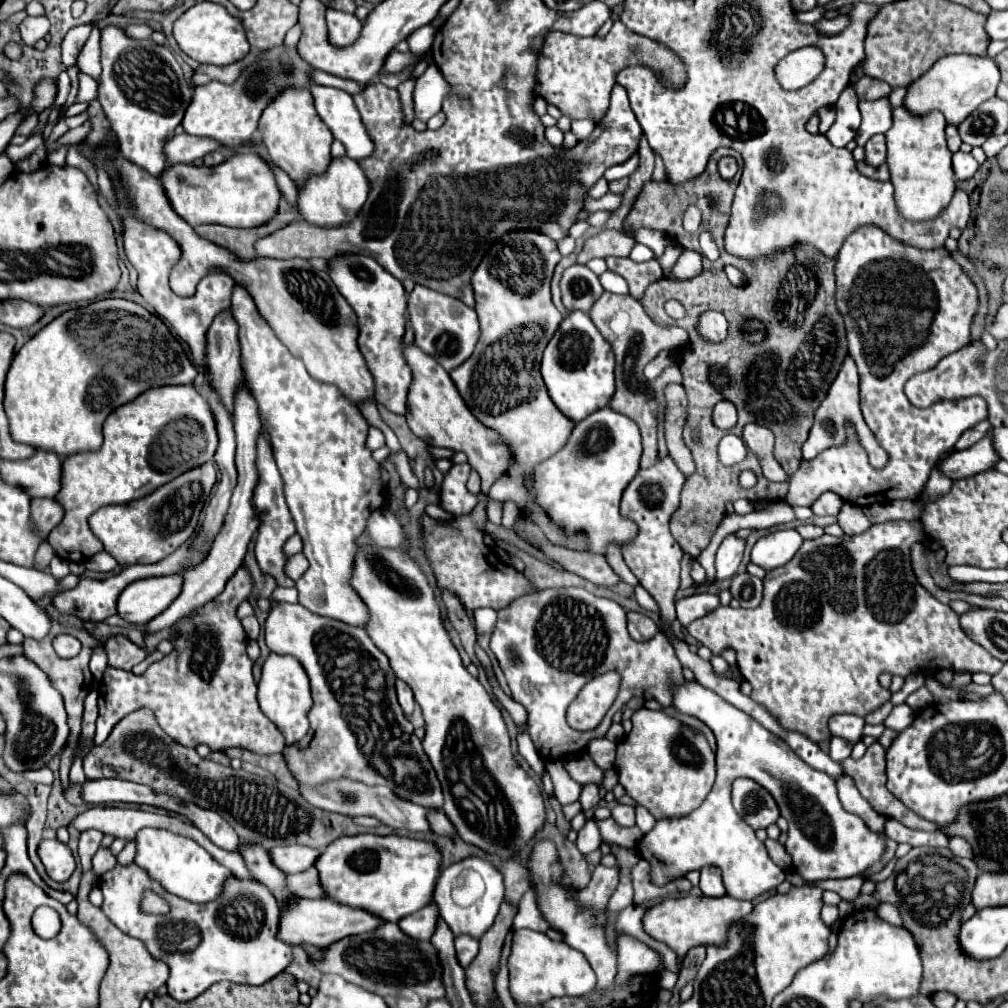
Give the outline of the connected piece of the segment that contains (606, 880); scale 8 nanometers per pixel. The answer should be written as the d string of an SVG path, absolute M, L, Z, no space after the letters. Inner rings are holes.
M595 866L591 884L585 890L575 890L575 898L595 910L605 910L611 894L619 884L619 870L607 866Z

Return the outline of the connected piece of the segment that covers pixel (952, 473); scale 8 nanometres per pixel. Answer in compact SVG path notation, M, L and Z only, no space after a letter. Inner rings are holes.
M993 430L985 434L977 444L973 444L967 450L953 452L947 460L941 462L941 470L953 480L953 478L967 478L975 476L987 470L993 470L999 462L999 454L993 448Z

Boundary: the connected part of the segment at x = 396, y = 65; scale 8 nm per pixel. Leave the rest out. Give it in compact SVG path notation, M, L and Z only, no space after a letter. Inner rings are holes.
M393 50L386 58L384 62L384 68L387 72L397 73L402 71L407 66L417 65L420 61L426 58L426 54L421 56L415 56L410 51L401 53L397 50Z

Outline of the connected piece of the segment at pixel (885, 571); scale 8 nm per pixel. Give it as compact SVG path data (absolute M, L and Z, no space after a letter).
M891 520L891 522L883 522L883 524L873 524L867 532L857 534L857 536L821 536L817 540L807 540L801 550L795 554L795 558L791 562L787 562L785 566L767 572L763 584L765 584L765 592L763 592L763 602L753 608L753 610L743 610L739 608L739 618L733 618L733 628L737 632L731 632L731 618L699 618L695 622L691 622L687 626L687 632L699 640L703 646L707 646L715 656L719 656L723 650L733 648L737 654L737 666L739 672L743 674L743 678L753 686L753 694L751 698L759 704L763 704L787 730L795 730L805 734L807 738L811 738L813 742L821 742L825 738L831 738L831 732L827 728L827 720L833 714L857 714L857 716L867 716L871 710L879 708L883 702L887 702L891 698L891 692L881 688L879 684L879 676L883 672L887 674L897 674L897 676L907 676L911 670L943 670L943 668L951 668L955 672L987 672L987 674L997 674L1003 666L1003 662L999 662L997 658L993 658L989 652L983 650L983 646L979 646L977 642L973 642L961 628L959 624L959 614L953 612L949 606L937 602L915 578L913 570L911 570L911 560L909 560L909 548L913 542L923 540L925 534L921 530L919 522L905 522L905 520Z

